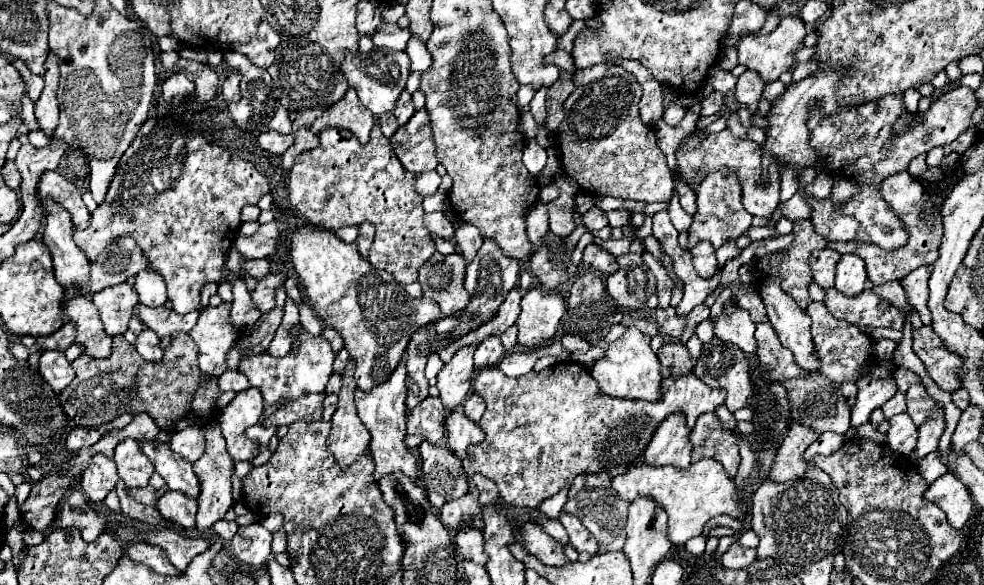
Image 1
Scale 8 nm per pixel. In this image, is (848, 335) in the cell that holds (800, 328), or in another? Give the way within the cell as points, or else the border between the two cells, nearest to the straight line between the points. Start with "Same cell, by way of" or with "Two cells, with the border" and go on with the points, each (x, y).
Two cells, with the border (805, 309), (806, 314), (809, 316), (809, 319), (812, 319), (811, 335), (814, 343), (813, 353), (821, 364), (821, 368), (818, 368), (815, 371)

